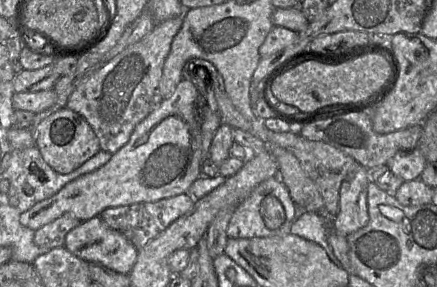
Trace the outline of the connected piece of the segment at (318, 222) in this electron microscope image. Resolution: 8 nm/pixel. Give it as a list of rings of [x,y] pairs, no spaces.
[[[325,211],[322,214],[305,212],[293,222],[290,233],[319,244],[326,251],[330,260],[335,265],[340,266],[328,242],[332,220],[333,218],[327,215]]]

